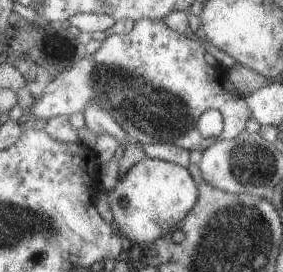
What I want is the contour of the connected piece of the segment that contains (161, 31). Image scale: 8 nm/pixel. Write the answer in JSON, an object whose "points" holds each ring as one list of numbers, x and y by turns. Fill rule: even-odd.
{"points":[[141,19,135,22,134,29,129,33,107,34,102,46,93,56,79,60,76,65,58,74,42,98,34,102,31,113,44,124,55,117,80,113,84,116,86,108,96,102,126,130,130,140,136,144,176,144,190,152,195,150,203,154,210,146,217,144,218,140,236,139,241,136,248,120,252,119,252,112,244,98,226,90,222,76,218,74,220,70,220,66,210,66,206,62,206,50,202,48,202,44,169,28,164,19],[208,108,221,111,225,128,221,136,204,139,196,128,196,122]]}

